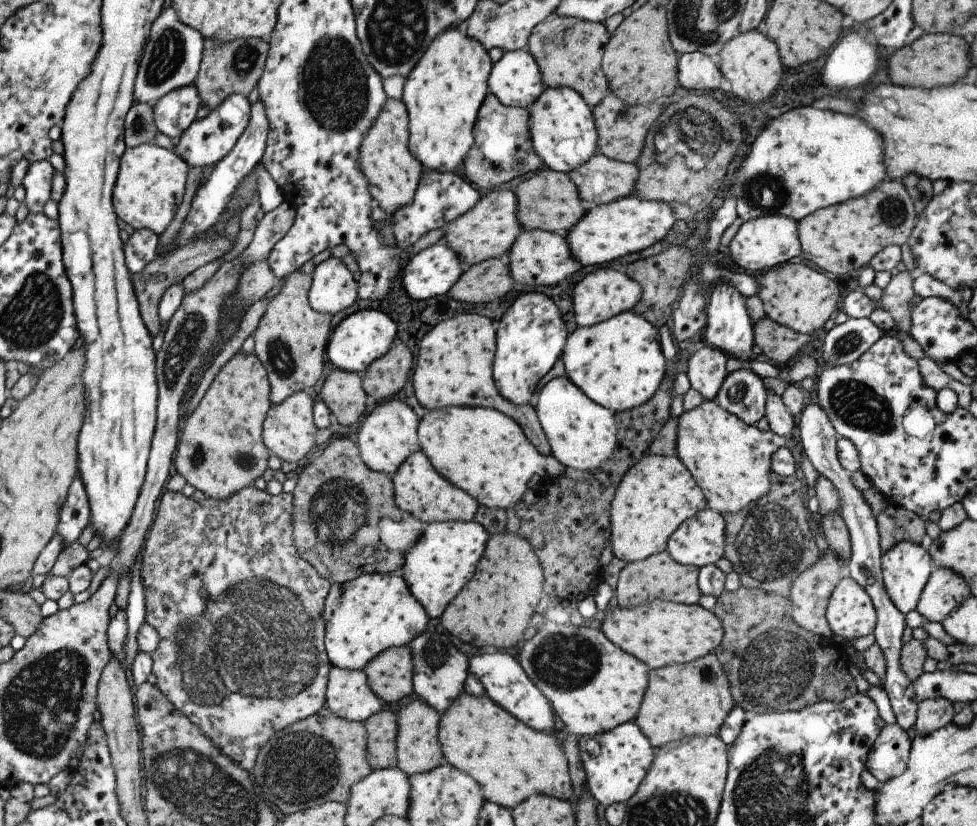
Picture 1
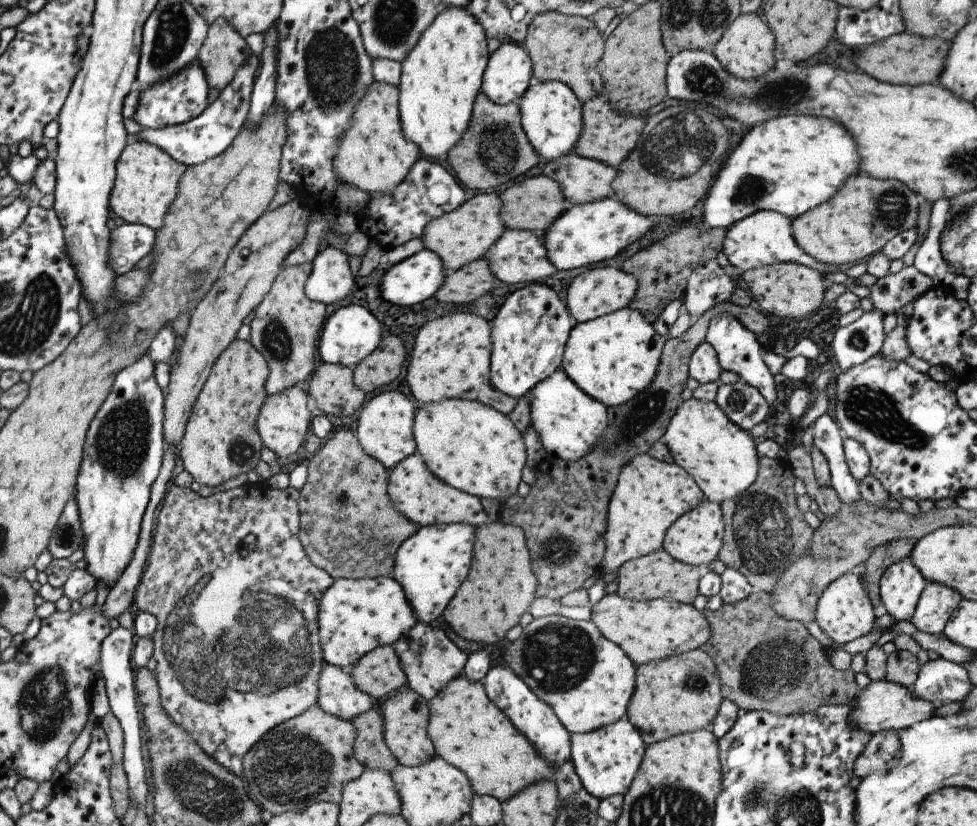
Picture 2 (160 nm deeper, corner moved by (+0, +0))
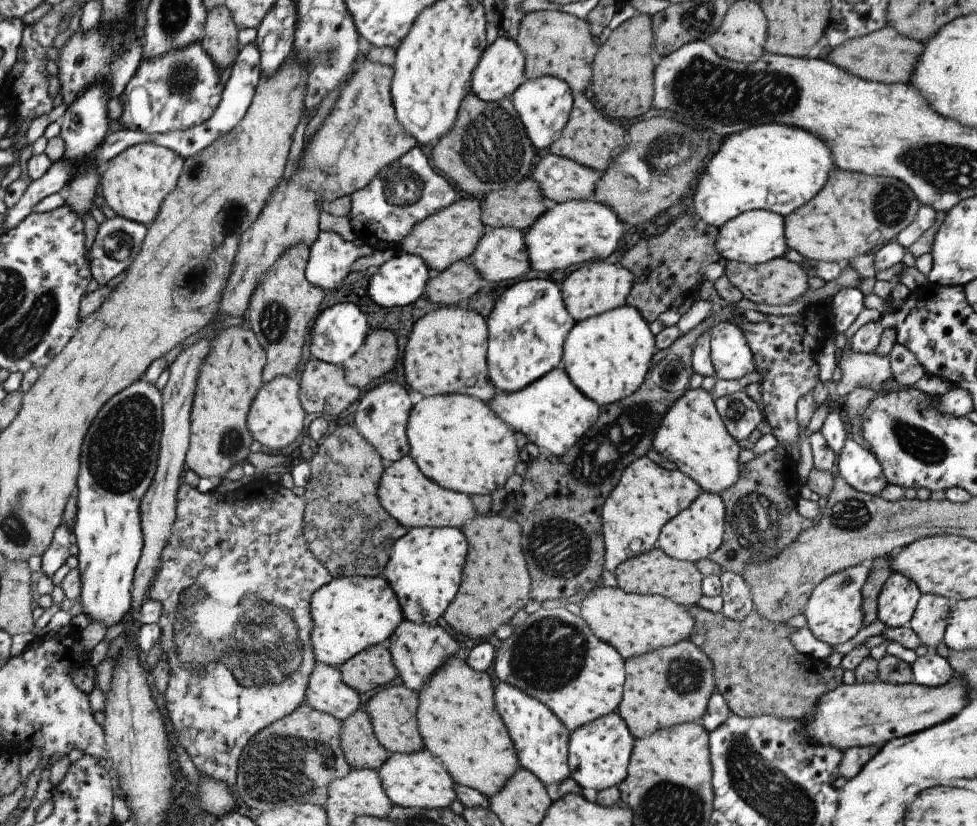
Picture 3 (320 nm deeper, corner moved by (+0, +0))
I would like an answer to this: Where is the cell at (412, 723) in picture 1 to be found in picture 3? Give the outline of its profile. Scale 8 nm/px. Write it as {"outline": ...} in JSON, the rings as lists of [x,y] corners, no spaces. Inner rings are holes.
{"outline":[[[400,681],[381,687],[377,692],[363,700],[363,710],[368,714],[373,734],[379,744],[390,753],[411,754],[423,748],[421,738],[417,734],[417,696],[409,688],[401,686]]]}

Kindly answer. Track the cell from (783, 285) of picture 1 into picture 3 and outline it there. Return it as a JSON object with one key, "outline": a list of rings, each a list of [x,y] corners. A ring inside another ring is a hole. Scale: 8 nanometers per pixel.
{"outline":[[[777,257],[767,262],[748,265],[745,263],[723,262],[725,275],[729,282],[737,288],[743,298],[755,304],[763,302],[768,305],[779,306],[790,304],[807,290],[807,276],[799,263],[789,261],[784,257]]]}

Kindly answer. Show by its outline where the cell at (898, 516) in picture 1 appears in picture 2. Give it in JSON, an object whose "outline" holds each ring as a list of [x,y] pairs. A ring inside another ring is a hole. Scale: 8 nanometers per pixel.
{"outline":[[[897,539],[875,547],[867,557],[867,560],[862,563],[862,568],[864,569],[862,572],[863,586],[868,594],[871,610],[873,610],[875,617],[886,613],[878,595],[879,579],[886,568],[908,556],[913,544],[908,544],[907,540]]]}

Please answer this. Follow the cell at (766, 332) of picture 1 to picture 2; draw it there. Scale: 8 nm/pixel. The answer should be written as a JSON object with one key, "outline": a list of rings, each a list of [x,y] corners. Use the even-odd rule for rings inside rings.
{"outline":[[[727,300],[711,306],[695,318],[685,332],[664,341],[653,380],[643,393],[623,405],[606,407],[607,424],[594,447],[574,462],[560,462],[556,456],[546,454],[532,469],[535,481],[529,487],[528,494],[505,500],[499,520],[519,526],[524,532],[530,567],[537,581],[535,597],[559,600],[568,592],[582,588],[583,582],[599,570],[604,555],[606,508],[622,466],[642,454],[664,463],[674,462],[668,448],[659,439],[682,401],[680,394],[689,377],[688,360],[691,353],[704,341],[709,321],[723,311],[733,315],[754,335],[774,331],[778,325],[775,319],[750,305],[740,307]]]}

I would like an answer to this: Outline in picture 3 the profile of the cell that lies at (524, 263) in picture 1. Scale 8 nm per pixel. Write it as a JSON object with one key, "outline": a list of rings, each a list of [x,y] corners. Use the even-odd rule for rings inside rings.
{"outline":[[[490,227],[477,241],[468,260],[485,281],[517,281],[530,269],[523,235],[513,227]]]}

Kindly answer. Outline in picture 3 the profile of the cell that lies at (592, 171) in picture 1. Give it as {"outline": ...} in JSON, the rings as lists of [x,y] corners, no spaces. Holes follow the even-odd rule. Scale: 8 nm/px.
{"outline":[[[547,153],[533,166],[530,178],[537,183],[538,191],[548,204],[562,203],[570,200],[585,200],[590,198],[599,173],[593,169],[581,166],[575,161]]]}

